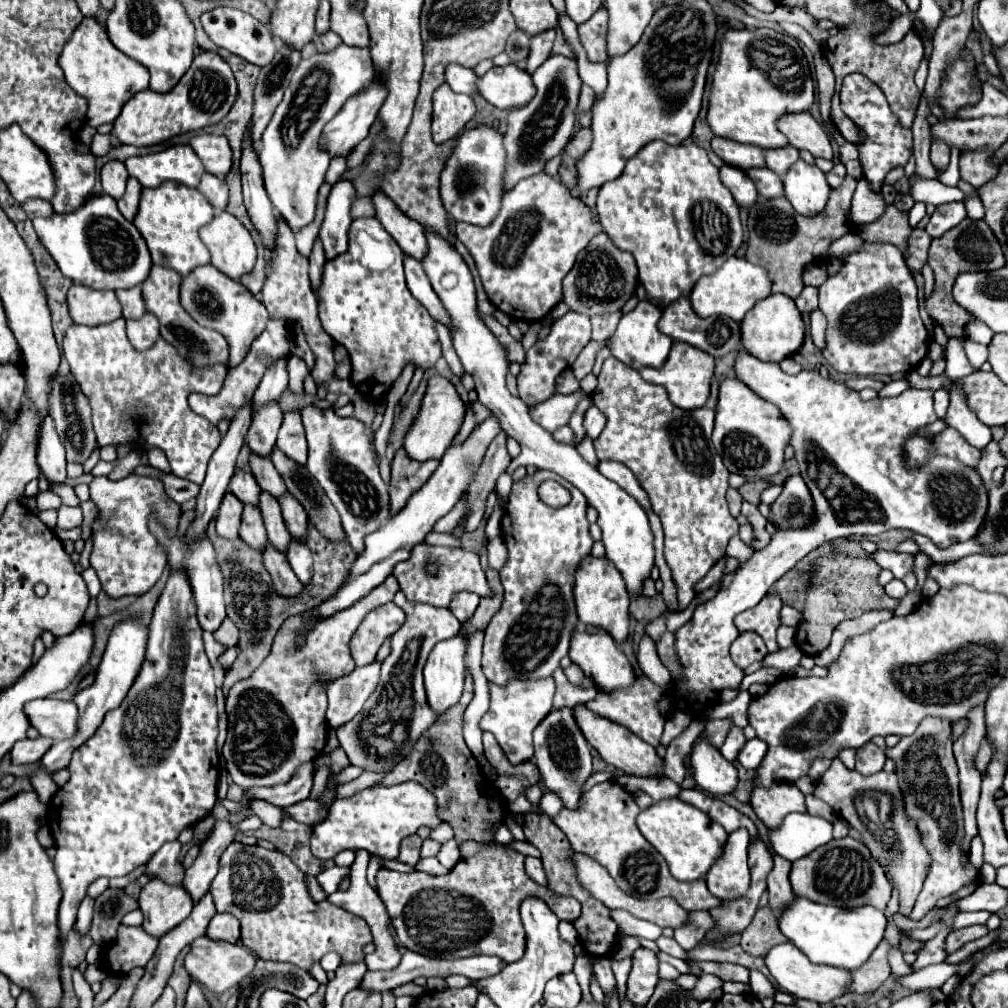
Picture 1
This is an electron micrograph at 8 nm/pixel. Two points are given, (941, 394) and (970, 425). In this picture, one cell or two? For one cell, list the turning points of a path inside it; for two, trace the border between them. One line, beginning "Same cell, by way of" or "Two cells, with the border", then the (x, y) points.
Two cells, with the border (944, 419), (950, 404), (949, 390)

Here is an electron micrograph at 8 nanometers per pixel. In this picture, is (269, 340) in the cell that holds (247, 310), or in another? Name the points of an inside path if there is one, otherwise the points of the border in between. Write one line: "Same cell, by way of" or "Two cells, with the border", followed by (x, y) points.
Two cells, with the border (228, 367), (237, 367), (243, 362), (251, 349), (251, 344), (265, 331), (267, 322), (270, 319)

